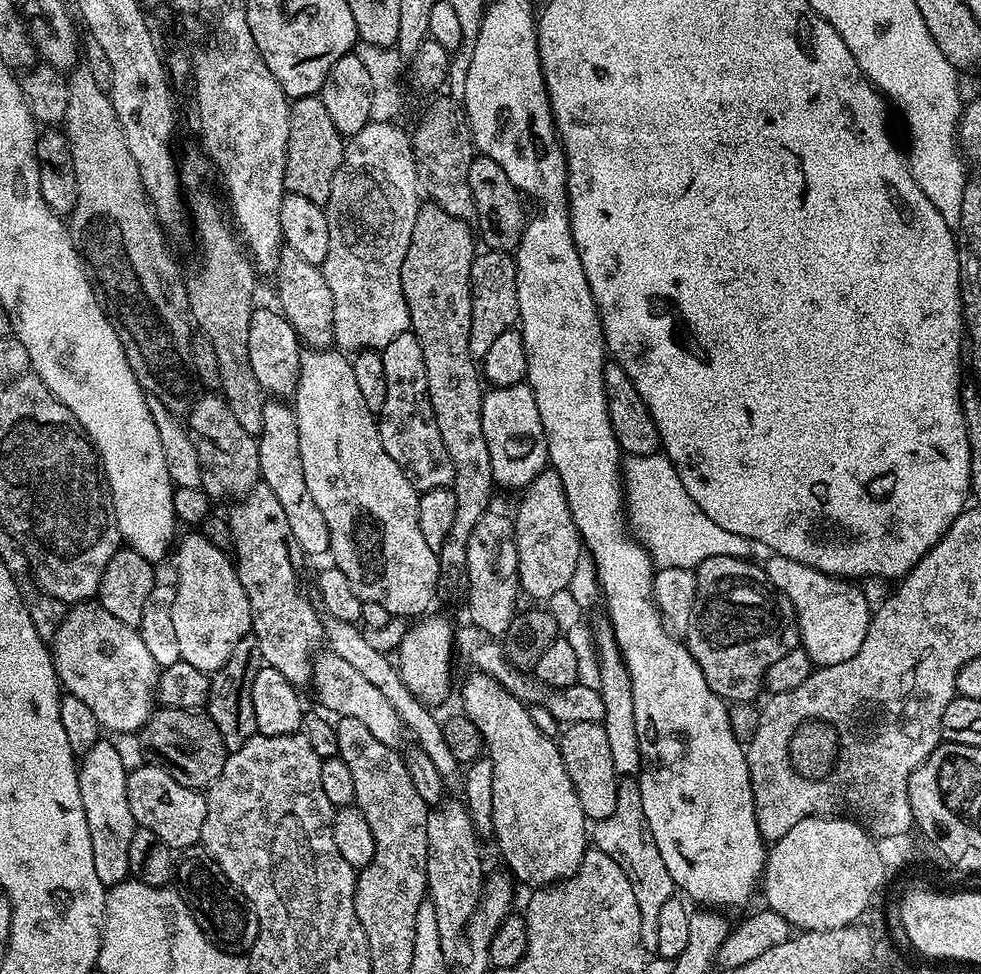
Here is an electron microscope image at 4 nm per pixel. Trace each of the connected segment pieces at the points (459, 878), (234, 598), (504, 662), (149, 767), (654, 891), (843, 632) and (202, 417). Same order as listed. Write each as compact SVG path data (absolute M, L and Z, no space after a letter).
M445 799L439 807L429 811L428 850L430 859L428 861L428 891L426 896L432 901L434 910L438 914L438 932L440 932L441 942L446 948L451 947L452 942L456 940L458 942L463 937L464 928L470 922L470 914L474 914L484 889L486 871L484 872L484 864L480 861L480 844L482 842L476 835L476 827L472 824L472 818L459 799Z
M199 531L189 532L192 532L189 536L179 537L180 545L178 540L174 548L174 631L178 638L180 659L211 674L224 665L226 658L230 658L234 646L238 646L238 642L251 633L250 598L246 598L246 590L242 590L233 557L227 551L224 553L214 541L199 536L196 533Z
M465 626L464 629L460 628L455 633L455 647L460 656L461 654L464 655L472 663L472 666L481 672L490 674L502 686L506 686L506 690L510 690L510 694L514 694L514 698L518 698L523 704L529 706L544 704L546 710L550 710L550 714L554 714L554 718L558 718L561 726L577 724L578 722L598 724L604 719L604 702L599 691L593 685L591 688L590 685L584 684L585 682L577 682L568 688L548 688L546 691L545 685L539 683L535 675L513 667L511 661L505 656L503 647L478 628L471 626Z
M145 762L140 768L129 772L126 782L126 798L130 798L130 814L134 814L137 825L158 834L165 846L173 850L192 850L200 844L202 824L206 822L207 795L195 788L174 782L162 766Z
M624 778L618 783L618 806L614 806L614 814L610 818L595 821L590 828L590 840L600 848L630 878L630 886L634 886L634 898L638 898L638 914L642 914L642 942L645 953L655 953L658 946L658 913L665 902L677 891L675 882L670 878L670 870L666 870L666 862L662 862L662 854L658 854L658 846L654 842L654 834L650 834L650 822L646 822L646 814L642 814L642 794L640 785L635 779Z
M775 554L767 558L768 564L763 565L763 570L772 585L791 602L796 612L796 624L800 628L799 647L806 650L813 665L816 668L838 666L838 662L854 658L854 654L858 654L858 646L862 646L862 638L866 638L873 613L873 609L868 608L867 598L856 589L857 585L822 570L814 570L814 566L794 562L794 558Z
M197 395L186 413L188 434L194 442L194 450L198 450L198 458L204 471L202 487L216 502L227 496L242 497L260 480L257 437L242 430L242 425L234 418L234 413L230 411L223 396L204 395L208 396Z

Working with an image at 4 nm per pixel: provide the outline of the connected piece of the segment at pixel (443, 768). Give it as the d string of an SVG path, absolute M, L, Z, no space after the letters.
M342 620L327 621L324 627L324 637L329 651L345 659L350 666L354 667L354 670L357 670L358 674L361 674L362 678L366 678L368 682L373 683L389 699L400 720L403 721L405 729L411 735L412 733L416 735L417 740L415 741L417 745L429 755L430 762L433 762L435 769L442 777L445 789L454 794L461 793L464 787L464 770L462 765L454 758L454 754L450 753L441 721L439 719L436 720L433 715L435 713L408 690L395 663L385 653L373 649L371 645L367 645L363 629L353 622Z

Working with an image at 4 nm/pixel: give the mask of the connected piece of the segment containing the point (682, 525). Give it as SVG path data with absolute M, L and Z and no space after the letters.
M663 451L655 452L649 456L628 456L622 464L622 479L624 481L624 503L626 505L626 519L628 527L635 539L640 541L641 546L648 551L648 557L652 559L653 565L657 569L662 568L691 568L696 569L702 562L706 562L706 558L718 558L719 556L729 556L730 558L748 558L753 554L753 541L742 538L742 534L730 534L730 530L722 530L722 526L718 526L718 522L714 522L714 518L710 518L710 514L706 514L702 510L702 506L698 506L698 502L694 502L694 498L690 498L690 494L686 494L686 486L682 486L682 478L678 478L678 470L670 462L670 458L665 456Z

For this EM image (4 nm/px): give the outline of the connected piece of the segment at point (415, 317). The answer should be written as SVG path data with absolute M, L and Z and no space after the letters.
M421 203L414 218L410 246L402 262L402 294L410 310L410 330L422 346L422 358L426 358L426 382L430 406L434 410L434 422L438 422L442 446L446 446L446 454L450 454L450 462L454 462L456 475L450 485L458 502L454 510L454 523L450 526L450 534L446 534L446 542L442 542L436 554L436 600L445 600L448 604L468 599L470 534L474 534L478 518L482 518L493 507L492 488L497 487L494 470L490 470L486 434L482 434L482 402L486 388L482 383L477 357L470 354L472 264L477 255L478 244L469 221L446 214L446 210L437 204Z

